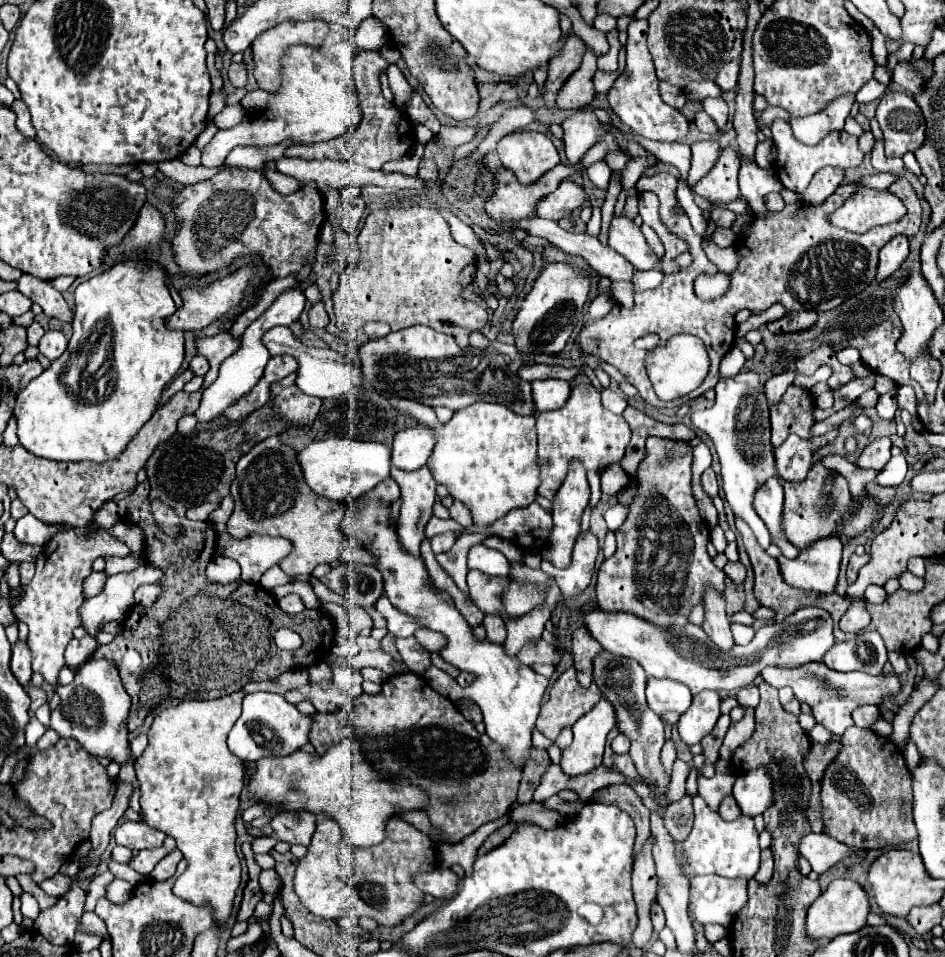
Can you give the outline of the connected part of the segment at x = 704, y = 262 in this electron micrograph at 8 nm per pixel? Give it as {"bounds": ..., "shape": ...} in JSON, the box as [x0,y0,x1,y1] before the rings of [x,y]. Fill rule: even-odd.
{"bounds":[580,173,922,407],"shape":[[[658,173],[658,175],[642,175],[640,181],[636,183],[636,189],[656,189],[656,195],[660,197],[660,213],[664,217],[664,223],[668,225],[668,229],[672,229],[672,233],[678,233],[678,237],[684,237],[684,241],[688,241],[690,245],[690,253],[694,255],[694,261],[690,267],[682,269],[676,277],[664,277],[662,285],[656,287],[656,289],[650,289],[650,291],[642,291],[642,293],[634,293],[634,309],[628,311],[624,309],[622,305],[616,305],[606,317],[602,317],[600,321],[592,323],[590,327],[584,327],[580,331],[580,343],[584,347],[586,353],[598,353],[606,363],[618,367],[626,377],[628,377],[628,383],[632,383],[638,391],[640,391],[640,397],[654,405],[654,407],[680,407],[682,403],[688,403],[690,399],[696,399],[700,397],[706,389],[714,387],[718,383],[718,365],[722,361],[722,357],[730,351],[733,343],[735,342],[735,329],[736,321],[734,321],[734,315],[742,309],[752,309],[752,311],[766,311],[770,305],[774,303],[782,303],[788,311],[800,311],[800,309],[812,309],[812,311],[828,311],[828,309],[834,309],[838,307],[842,301],[846,301],[848,297],[860,293],[864,287],[870,285],[870,281],[874,279],[876,275],[876,265],[878,265],[878,251],[894,237],[898,235],[904,235],[904,237],[914,237],[918,231],[920,231],[920,223],[922,223],[922,205],[920,205],[920,199],[918,195],[914,193],[912,185],[898,185],[902,183],[904,179],[896,181],[890,185],[890,193],[898,195],[900,199],[904,199],[904,205],[908,209],[908,213],[904,215],[904,219],[896,221],[896,223],[888,223],[888,225],[872,227],[868,233],[860,235],[860,233],[852,233],[848,229],[840,229],[840,227],[834,227],[830,223],[830,213],[836,211],[836,207],[840,207],[846,197],[852,197],[856,193],[856,187],[854,185],[840,185],[836,189],[836,193],[832,197],[828,197],[828,201],[820,203],[820,205],[786,205],[784,211],[780,213],[768,213],[768,217],[756,217],[754,223],[752,223],[752,229],[748,233],[748,237],[740,237],[738,239],[738,253],[740,253],[740,265],[738,269],[732,273],[732,283],[730,283],[730,289],[726,291],[724,297],[716,299],[716,301],[710,301],[710,303],[704,303],[700,301],[696,295],[694,295],[694,279],[696,275],[700,273],[716,273],[718,267],[708,261],[708,257],[704,255],[702,251],[702,237],[692,229],[690,225],[690,219],[686,213],[678,211],[678,199],[676,199],[676,183],[678,179],[674,175],[668,173],[668,177],[664,177],[664,173]],[[648,333],[658,333],[660,335],[660,343],[664,345],[670,337],[674,335],[680,335],[680,333],[686,333],[686,335],[694,335],[694,337],[700,337],[704,341],[704,347],[708,351],[708,357],[710,357],[710,371],[706,375],[706,379],[702,381],[702,385],[698,389],[694,389],[692,393],[688,393],[684,399],[674,399],[672,403],[666,403],[666,401],[660,401],[652,389],[652,383],[648,377],[646,371],[646,357],[648,353],[646,351],[640,351],[640,349],[634,349],[634,339],[638,337],[644,337]]]}

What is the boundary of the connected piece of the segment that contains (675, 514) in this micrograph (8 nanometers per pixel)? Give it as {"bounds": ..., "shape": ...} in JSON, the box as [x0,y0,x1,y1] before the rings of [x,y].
{"bounds":[596,437,726,627],"shape":[[[648,437],[646,455],[638,465],[634,497],[628,505],[628,517],[616,533],[618,549],[612,557],[604,559],[598,571],[596,599],[598,607],[606,613],[632,613],[656,627],[684,627],[688,625],[690,611],[700,605],[708,589],[718,593],[726,591],[726,573],[712,563],[706,553],[710,539],[710,527],[700,517],[694,493],[692,493],[692,443]]]}

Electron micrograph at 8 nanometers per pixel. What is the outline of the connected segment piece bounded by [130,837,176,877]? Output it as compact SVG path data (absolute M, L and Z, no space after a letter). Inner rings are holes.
M168 837L168 839L164 841L164 845L158 847L158 849L142 849L142 851L138 851L138 853L132 857L130 867L136 869L140 875L146 877L146 875L154 869L154 865L156 865L162 857L166 857L170 851L174 851L174 849L176 849L176 841L174 841L172 837Z

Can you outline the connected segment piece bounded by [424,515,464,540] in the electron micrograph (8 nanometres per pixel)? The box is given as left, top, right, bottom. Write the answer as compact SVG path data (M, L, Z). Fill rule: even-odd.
M432 516L425 527L425 537L431 540L432 537L447 532L447 531L461 531L464 529L460 524L452 519L443 520L436 516Z

